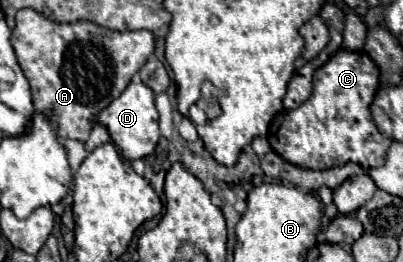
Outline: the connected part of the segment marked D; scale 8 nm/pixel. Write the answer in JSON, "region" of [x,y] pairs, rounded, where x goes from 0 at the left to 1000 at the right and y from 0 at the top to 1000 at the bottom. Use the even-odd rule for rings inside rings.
{"region":[[[323,317],[298,370],[288,370],[263,416],[253,416],[233,469],[258,477],[283,538],[283,553],[303,576],[303,599],[318,615],[357,607],[382,584],[382,561],[397,531],[392,492],[392,424],[382,408],[382,355],[357,317]]]}

